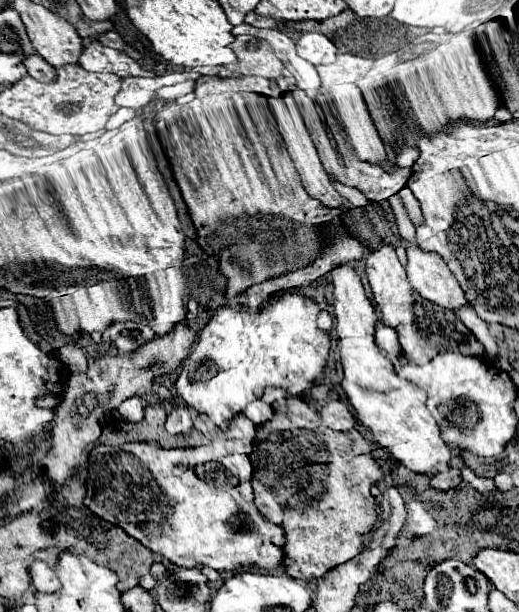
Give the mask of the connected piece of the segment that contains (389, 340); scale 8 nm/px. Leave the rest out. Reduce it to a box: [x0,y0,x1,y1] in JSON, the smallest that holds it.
[376,325,402,355]

